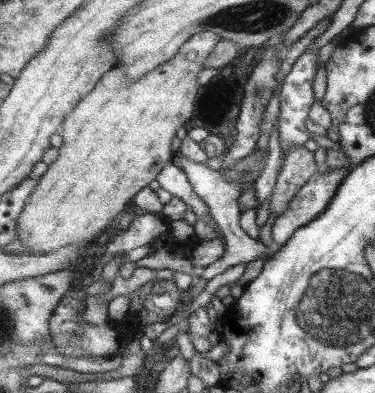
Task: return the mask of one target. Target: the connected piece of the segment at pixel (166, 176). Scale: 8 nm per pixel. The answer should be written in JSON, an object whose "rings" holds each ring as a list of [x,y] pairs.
{"rings":[[[176,163],[164,167],[157,181],[160,184],[160,188],[166,190],[174,197],[179,197],[188,207],[192,207],[192,211],[195,213],[196,217],[199,215],[201,218],[205,219],[206,222],[214,220],[210,216],[208,205],[193,191],[187,176]]]}

